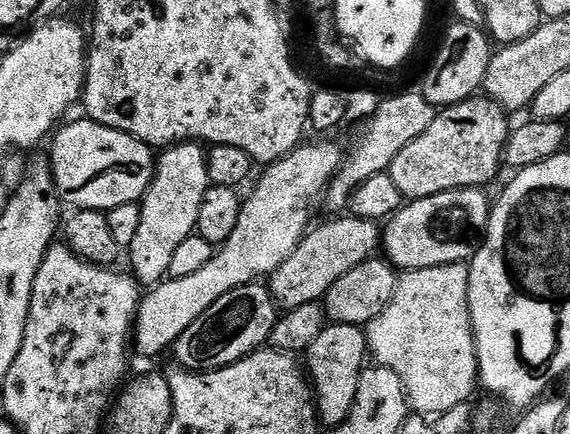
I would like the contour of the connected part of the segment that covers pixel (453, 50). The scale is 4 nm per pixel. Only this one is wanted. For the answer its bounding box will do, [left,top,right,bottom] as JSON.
[421,23,493,107]

